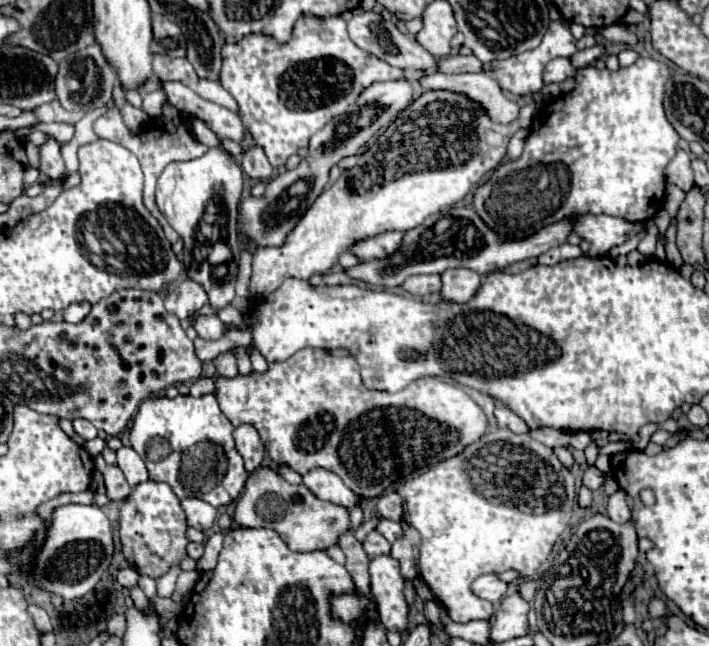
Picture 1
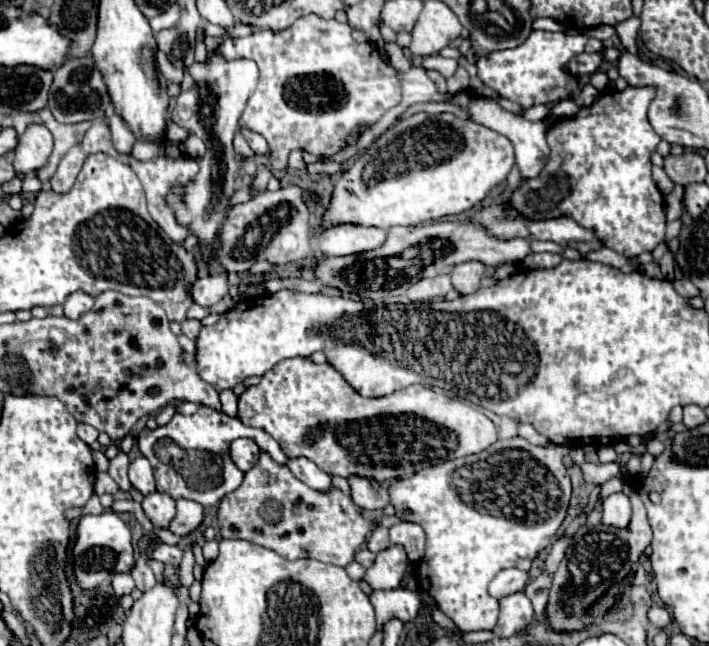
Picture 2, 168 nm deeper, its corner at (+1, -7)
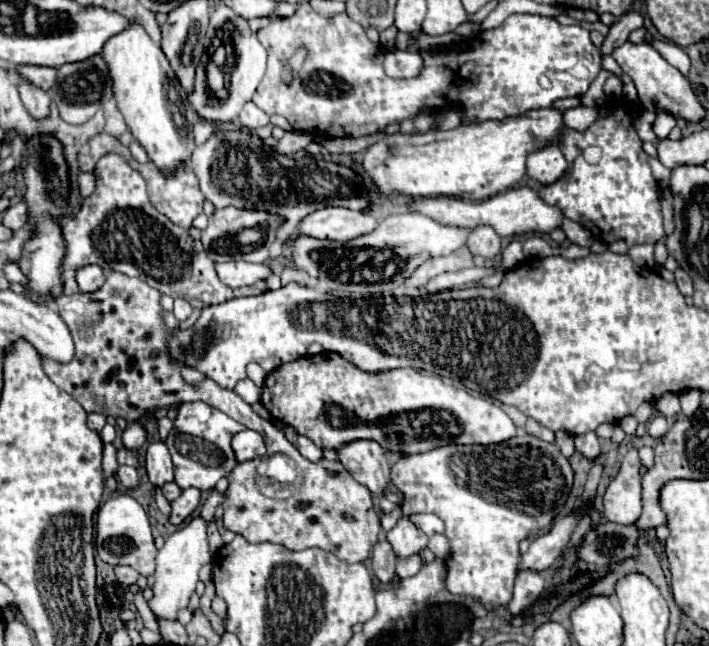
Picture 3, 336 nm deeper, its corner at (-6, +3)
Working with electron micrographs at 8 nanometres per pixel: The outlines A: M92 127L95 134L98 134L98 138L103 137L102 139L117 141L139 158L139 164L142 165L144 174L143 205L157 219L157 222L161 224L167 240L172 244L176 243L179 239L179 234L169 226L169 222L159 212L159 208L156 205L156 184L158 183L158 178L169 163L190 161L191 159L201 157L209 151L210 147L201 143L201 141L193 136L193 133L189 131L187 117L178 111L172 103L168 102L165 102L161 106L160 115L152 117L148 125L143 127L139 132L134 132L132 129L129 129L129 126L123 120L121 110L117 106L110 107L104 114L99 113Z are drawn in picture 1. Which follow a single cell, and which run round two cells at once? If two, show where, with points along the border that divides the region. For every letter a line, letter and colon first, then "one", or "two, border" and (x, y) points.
A: one

